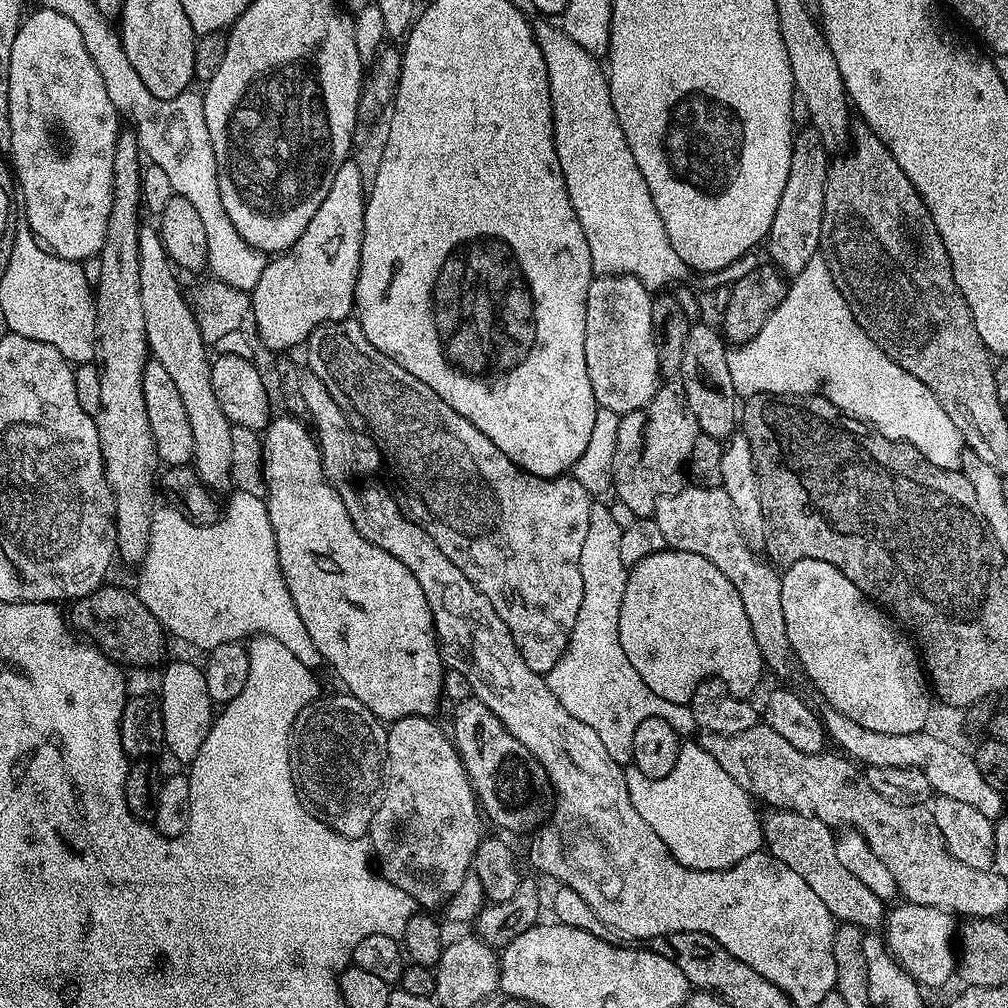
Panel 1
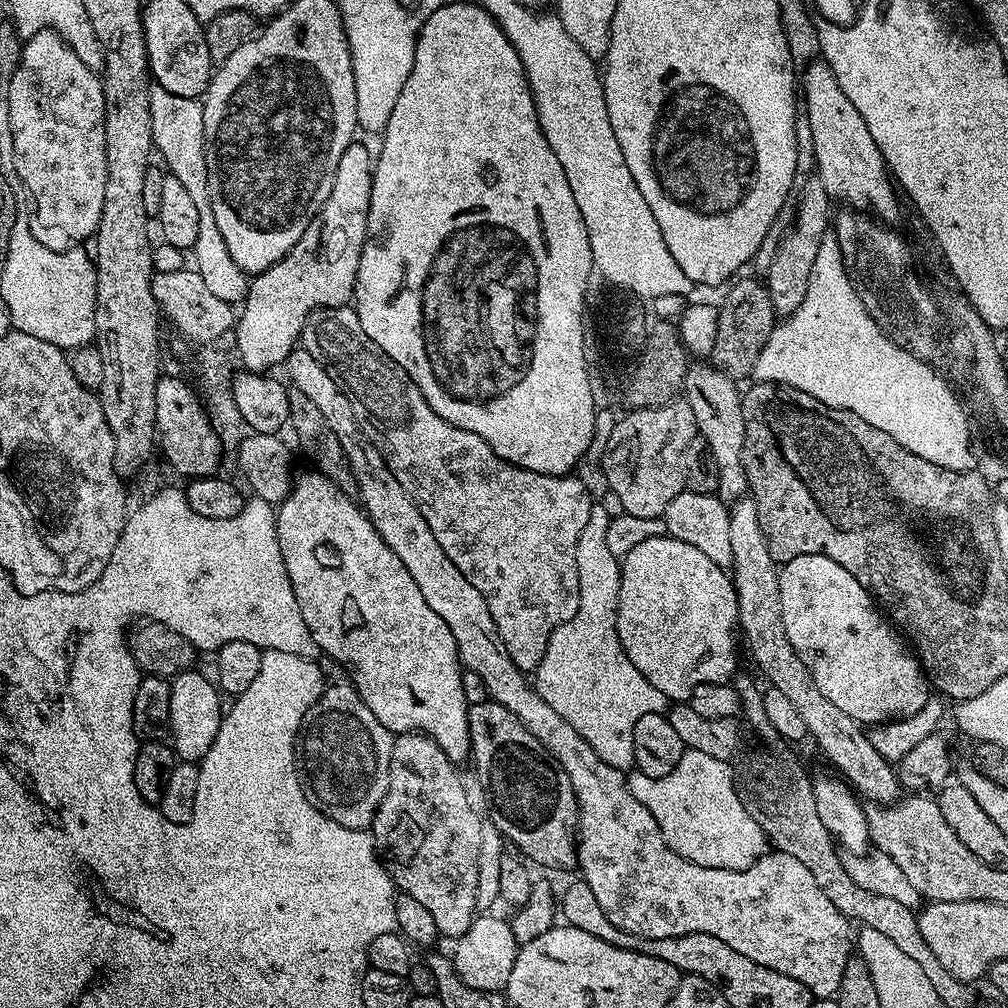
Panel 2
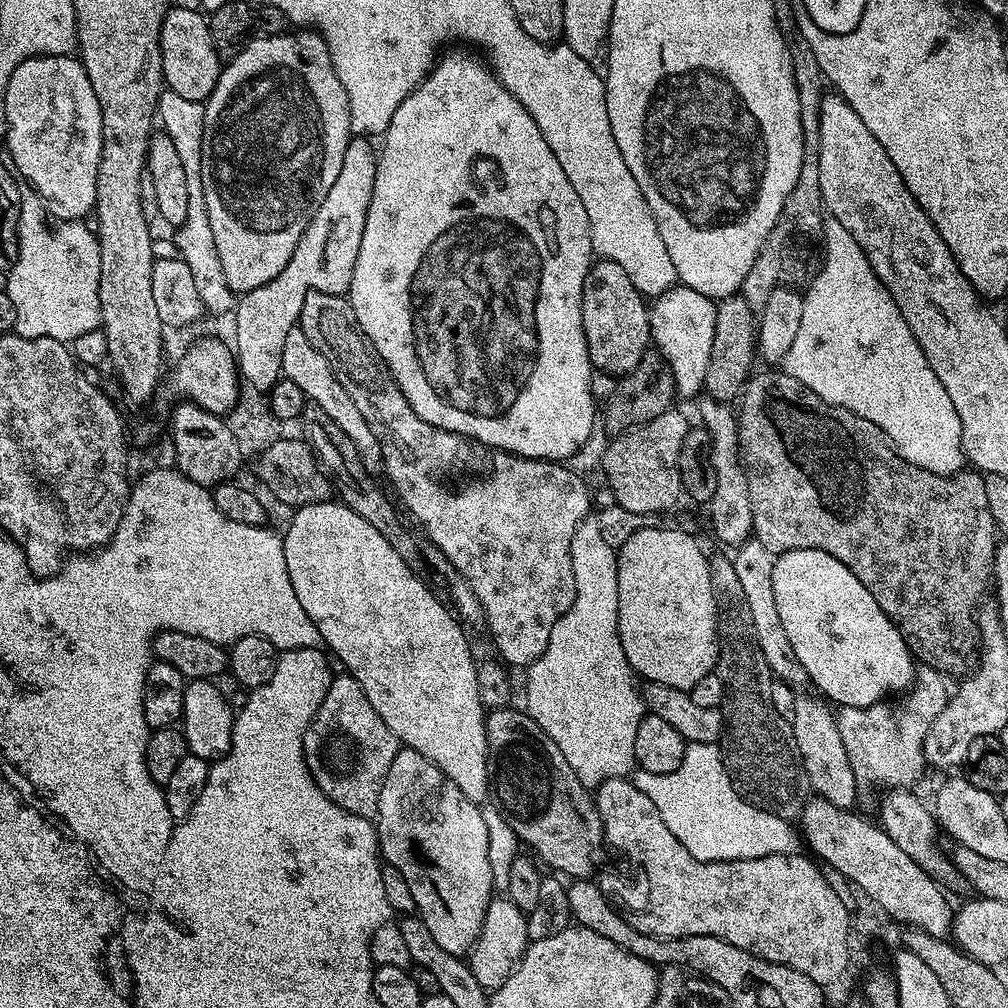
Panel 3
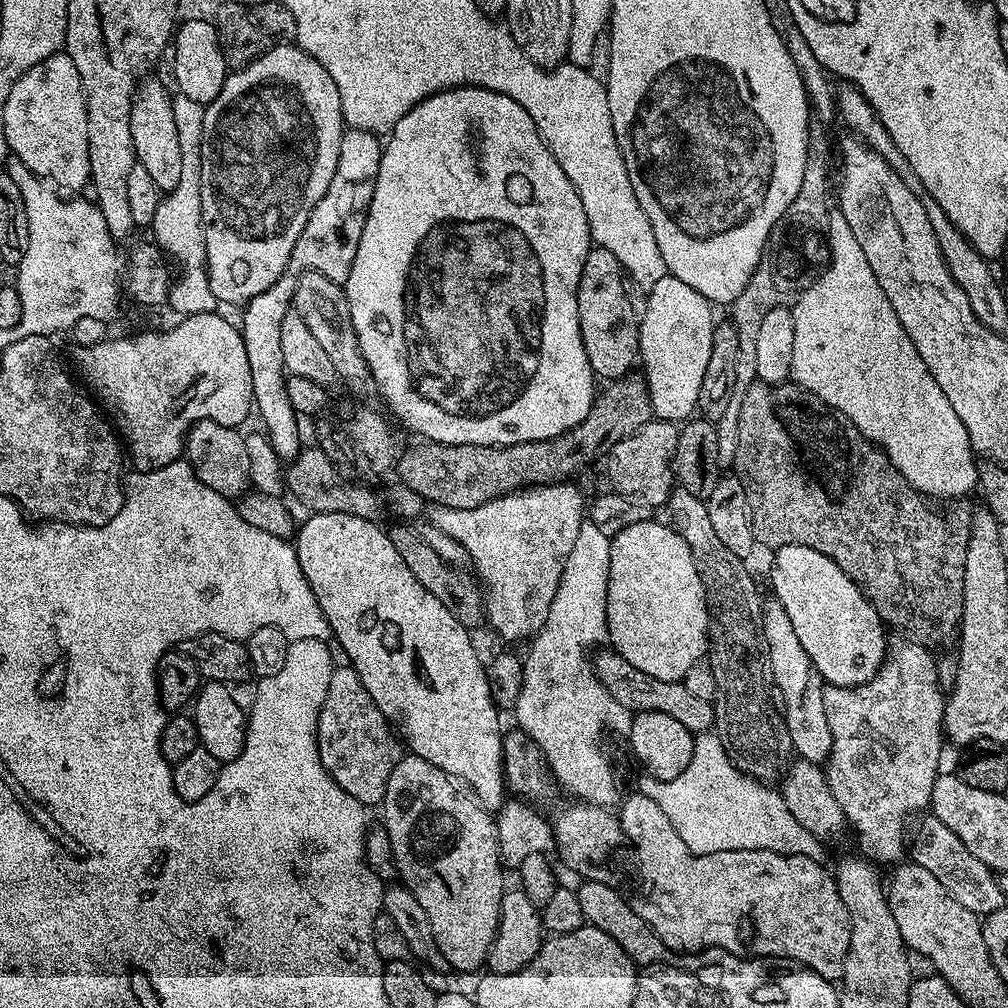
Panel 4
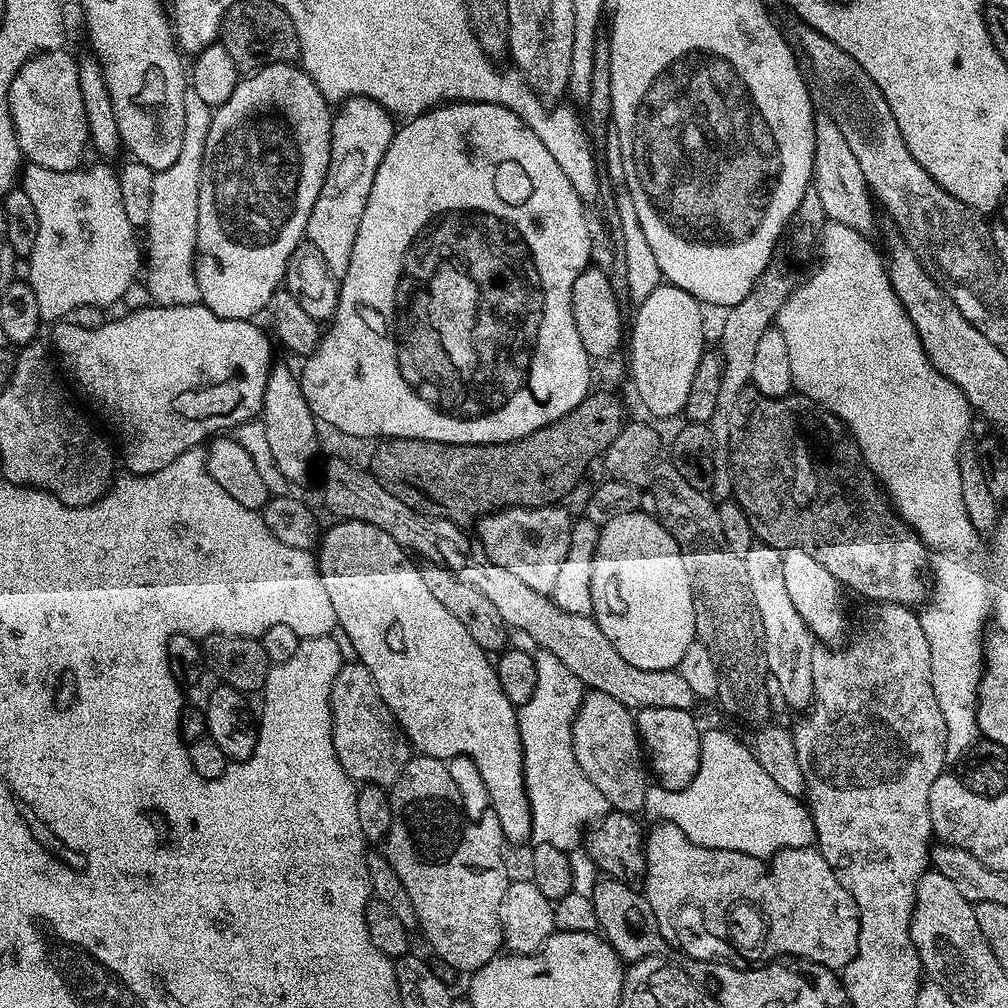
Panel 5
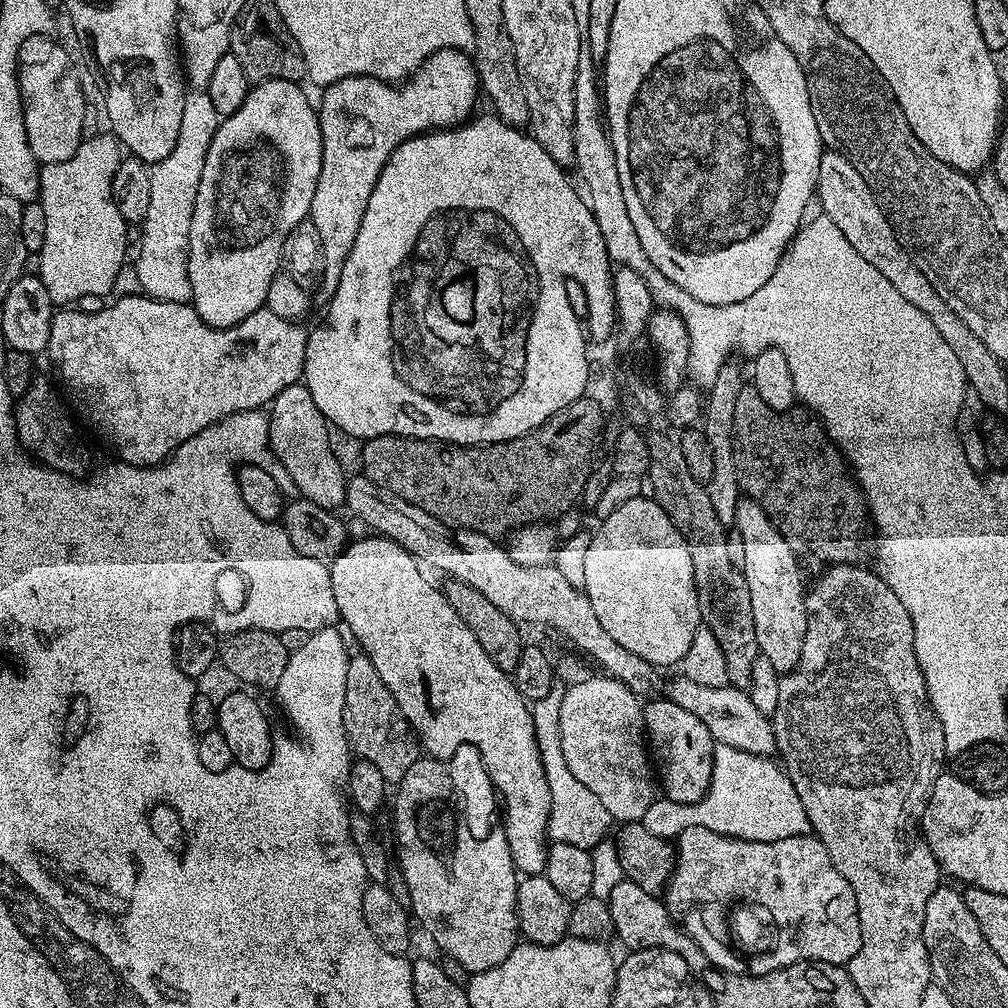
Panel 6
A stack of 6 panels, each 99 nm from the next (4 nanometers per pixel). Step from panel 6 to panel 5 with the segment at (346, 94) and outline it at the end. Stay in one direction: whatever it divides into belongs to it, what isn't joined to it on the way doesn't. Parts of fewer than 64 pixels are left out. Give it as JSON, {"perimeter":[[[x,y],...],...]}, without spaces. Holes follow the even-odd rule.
{"perimeter":[[[364,96],[343,101],[339,108],[332,118],[330,166],[326,170],[322,190],[318,190],[314,210],[310,210],[306,240],[309,244],[316,244],[318,250],[330,254],[333,276],[343,278],[350,266],[350,254],[354,254],[354,238],[358,238],[366,198],[370,198],[370,184],[374,182],[374,174],[378,174],[378,166],[384,161],[387,144],[392,141],[394,117],[382,105]]]}

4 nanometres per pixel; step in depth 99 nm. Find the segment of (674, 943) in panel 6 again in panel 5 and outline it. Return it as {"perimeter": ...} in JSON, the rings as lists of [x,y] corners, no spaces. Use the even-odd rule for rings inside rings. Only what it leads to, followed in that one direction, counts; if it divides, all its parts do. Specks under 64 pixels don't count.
{"perimeter":[[[611,878],[597,879],[591,894],[594,918],[599,935],[603,936],[621,961],[635,962],[643,956],[664,956],[670,945],[656,924],[656,916],[646,902],[643,891],[636,892],[631,883]]]}

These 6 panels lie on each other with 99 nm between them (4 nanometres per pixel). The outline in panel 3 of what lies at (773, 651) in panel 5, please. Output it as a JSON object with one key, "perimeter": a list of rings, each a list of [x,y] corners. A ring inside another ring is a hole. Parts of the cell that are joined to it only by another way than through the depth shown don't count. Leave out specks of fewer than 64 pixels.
{"perimeter":[[[797,695],[794,716],[790,721],[794,730],[794,742],[798,742],[798,754],[804,763],[804,776],[808,779],[809,789],[819,799],[848,810],[855,805],[852,803],[856,800],[858,787],[856,771],[852,769],[846,746],[842,746],[842,734],[838,734],[833,711],[828,710],[829,705],[823,699],[812,696]]]}

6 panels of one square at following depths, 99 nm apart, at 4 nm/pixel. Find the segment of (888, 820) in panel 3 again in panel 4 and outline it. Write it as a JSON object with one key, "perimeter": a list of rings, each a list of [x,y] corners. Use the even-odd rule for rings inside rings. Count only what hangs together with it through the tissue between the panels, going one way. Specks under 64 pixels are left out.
{"perimeter":[[[924,814],[911,821],[906,832],[906,852],[911,863],[934,874],[934,878],[938,878],[938,882],[946,886],[949,894],[962,902],[962,906],[966,906],[966,910],[974,915],[983,918],[994,910],[1005,907],[1006,894],[1000,889],[997,873],[988,868],[982,858],[974,858],[974,854],[966,850],[962,838],[958,838],[958,834],[954,834],[954,830],[950,830],[950,826],[946,826],[946,822],[938,817]]]}

